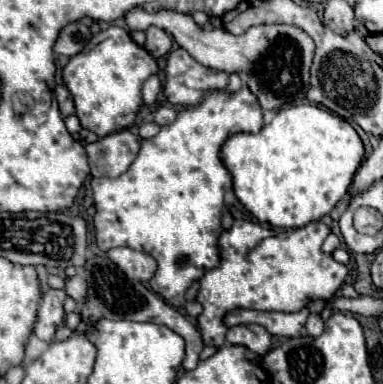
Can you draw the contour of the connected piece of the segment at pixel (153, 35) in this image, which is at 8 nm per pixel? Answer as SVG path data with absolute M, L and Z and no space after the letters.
M151 26L151 28L147 28L145 34L147 34L145 48L147 48L147 52L151 52L153 58L161 58L161 56L165 56L171 50L173 40L171 40L171 36L165 30Z

